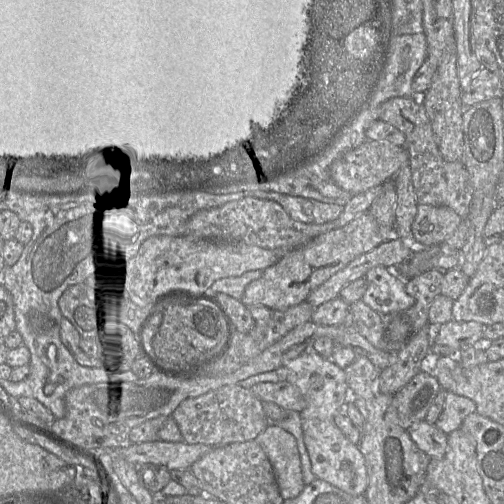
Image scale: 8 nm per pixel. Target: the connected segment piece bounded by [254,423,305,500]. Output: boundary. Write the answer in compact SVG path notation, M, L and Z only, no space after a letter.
M276 423L269 425L254 439L266 454L284 500L296 498L304 489L300 454L293 435Z

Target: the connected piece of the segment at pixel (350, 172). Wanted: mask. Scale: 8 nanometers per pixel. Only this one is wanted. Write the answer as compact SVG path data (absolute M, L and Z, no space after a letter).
M366 140L342 157L332 170L332 178L340 188L354 196L392 180L408 163L409 154L404 146L399 147L386 141Z

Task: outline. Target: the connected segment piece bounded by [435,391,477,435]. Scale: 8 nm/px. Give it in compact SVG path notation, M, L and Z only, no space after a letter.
M446 392L445 405L435 425L446 435L459 429L463 420L476 411L476 404L468 397Z

